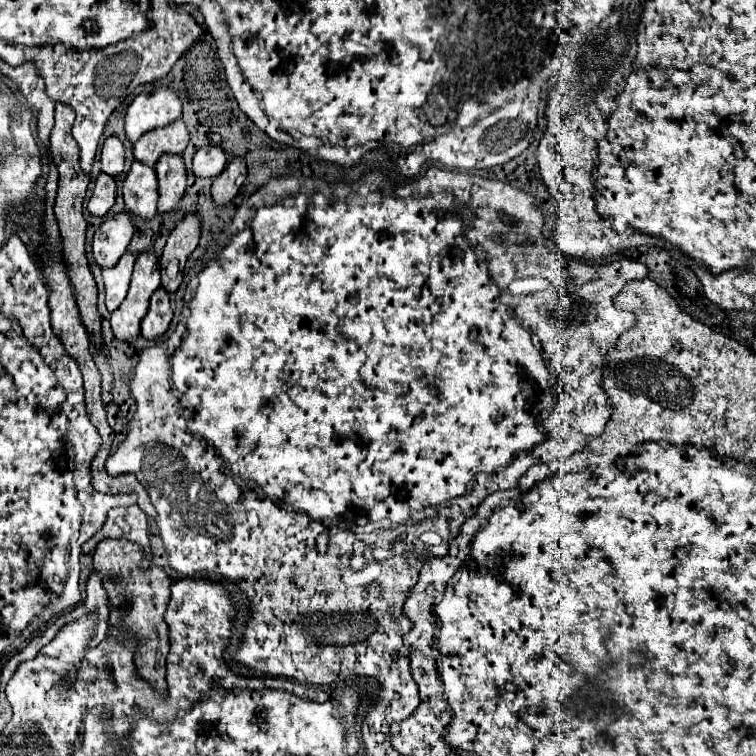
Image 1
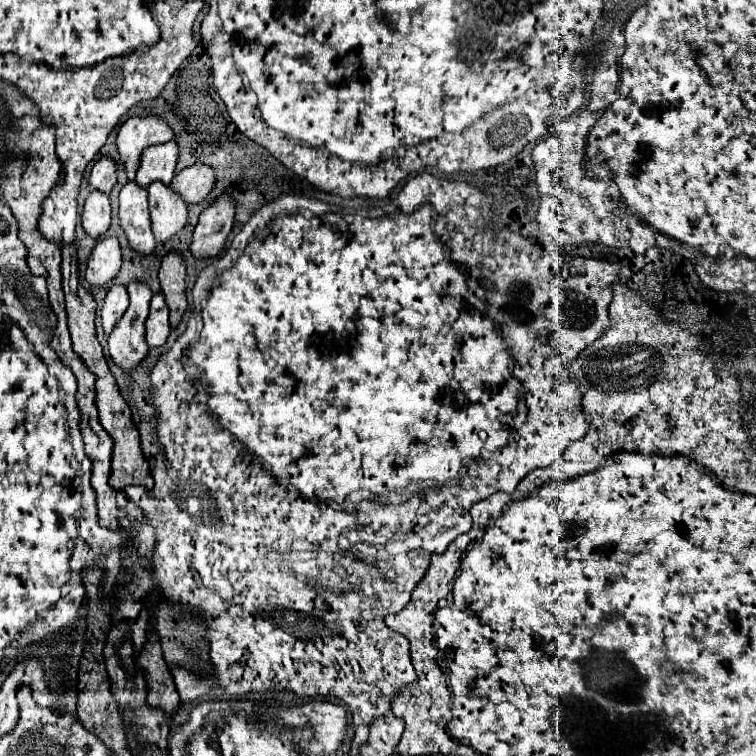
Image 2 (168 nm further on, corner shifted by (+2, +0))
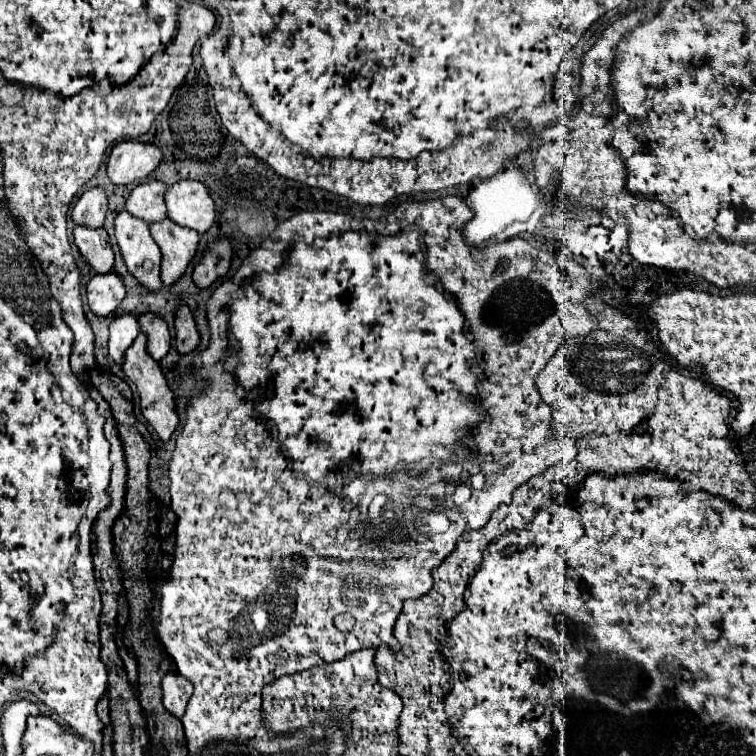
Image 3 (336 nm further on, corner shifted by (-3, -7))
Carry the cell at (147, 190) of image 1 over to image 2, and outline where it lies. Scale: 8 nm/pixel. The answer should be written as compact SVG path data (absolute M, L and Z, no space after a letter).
M129 181L119 195L119 219L125 229L129 243L135 251L149 255L155 247L155 239L149 227L149 209L147 209L147 189L137 187L135 181Z

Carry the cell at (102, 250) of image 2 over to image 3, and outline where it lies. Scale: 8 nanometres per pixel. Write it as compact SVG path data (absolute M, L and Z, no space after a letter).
M114 272L106 276L94 276L86 286L86 296L90 310L96 316L106 318L114 314L118 304L124 300L124 284Z

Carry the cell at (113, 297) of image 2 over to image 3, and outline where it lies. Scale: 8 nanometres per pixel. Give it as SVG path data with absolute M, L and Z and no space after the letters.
M118 316L110 324L110 340L108 340L108 354L120 366L124 362L124 354L134 342L136 334L140 332L136 316Z

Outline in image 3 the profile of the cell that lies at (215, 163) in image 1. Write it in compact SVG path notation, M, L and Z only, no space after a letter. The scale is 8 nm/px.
M178 180L164 196L168 218L180 226L204 234L214 224L214 202L204 184L196 180Z

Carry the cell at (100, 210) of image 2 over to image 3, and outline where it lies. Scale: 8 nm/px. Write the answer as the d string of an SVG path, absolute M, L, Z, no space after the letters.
M84 226L74 228L74 244L92 274L108 274L114 268L114 252L108 244L108 234L104 228L92 230Z

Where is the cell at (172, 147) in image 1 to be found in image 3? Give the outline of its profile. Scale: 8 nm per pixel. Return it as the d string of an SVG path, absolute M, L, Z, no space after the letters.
M152 180L148 184L138 184L128 202L126 202L126 212L134 218L142 218L148 224L160 222L166 218L166 206L164 206L164 192L166 184Z

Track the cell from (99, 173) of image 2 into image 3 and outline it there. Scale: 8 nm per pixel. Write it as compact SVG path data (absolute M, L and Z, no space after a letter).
M92 188L80 196L72 210L72 222L86 228L104 226L104 216L108 210L108 198L104 188Z

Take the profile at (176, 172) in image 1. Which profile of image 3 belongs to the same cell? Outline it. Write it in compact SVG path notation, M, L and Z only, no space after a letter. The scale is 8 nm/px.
M162 220L150 226L152 238L162 250L162 282L166 288L176 284L188 270L192 258L198 252L200 236L172 220Z

